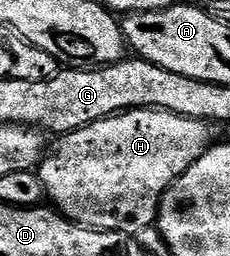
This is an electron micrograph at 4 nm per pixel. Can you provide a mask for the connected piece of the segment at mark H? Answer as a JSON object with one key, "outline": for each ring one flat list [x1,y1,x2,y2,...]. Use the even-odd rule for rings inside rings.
{"outline":[[130,109,127,113,116,113,114,117,104,117,101,121,96,121,87,127,77,129,73,133,67,133,56,138,57,146,54,149,52,146,46,152,39,166,39,176,45,188,45,196,50,202,54,201,52,204,64,216,68,217,71,221,77,222,79,225,86,225,89,229,116,229,118,233,136,235,143,227,156,222,157,210,161,207,161,197,163,194,177,182,177,178,187,171,187,167,191,167,191,163,198,161,209,150,209,146,214,144,213,129,214,126,208,121,175,115,166,109]]}

